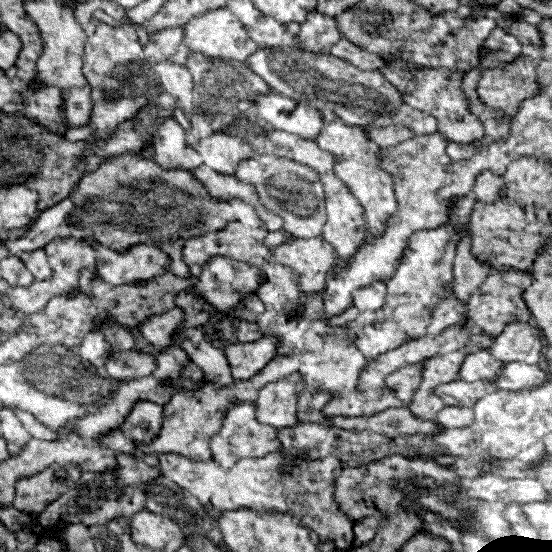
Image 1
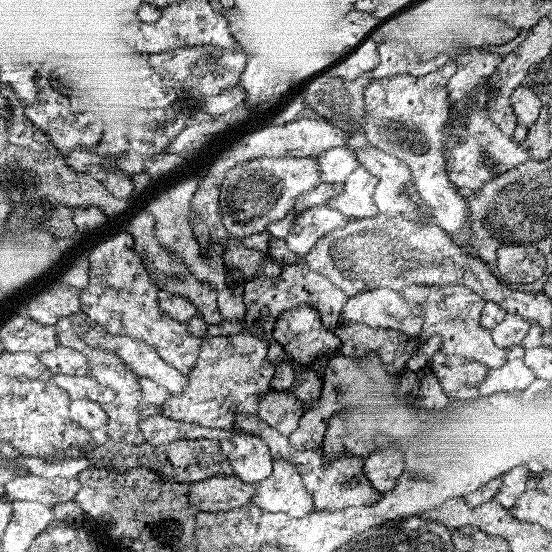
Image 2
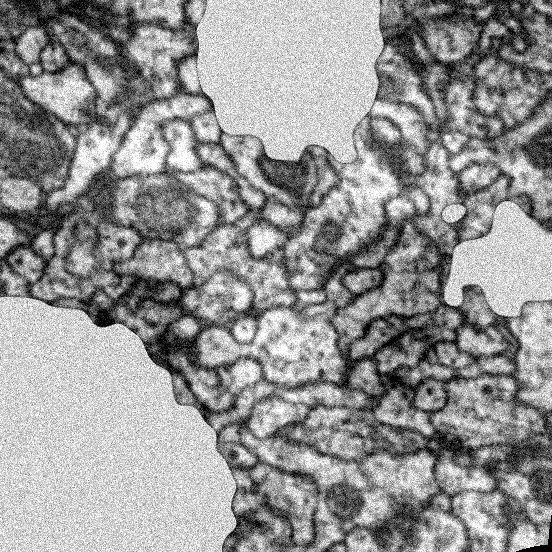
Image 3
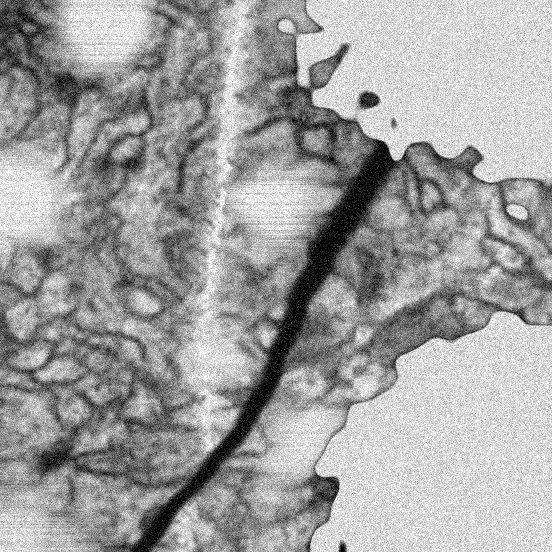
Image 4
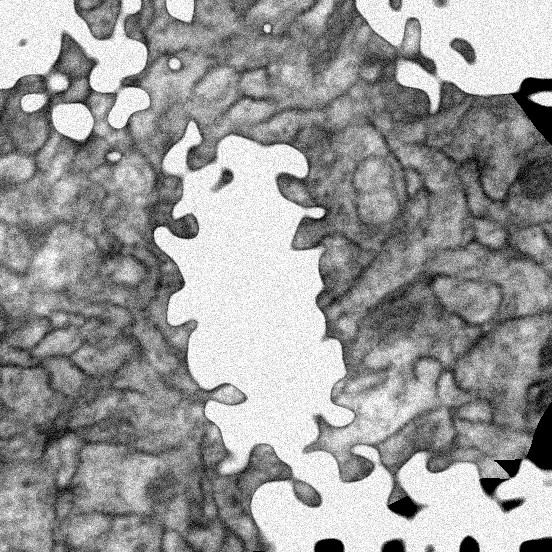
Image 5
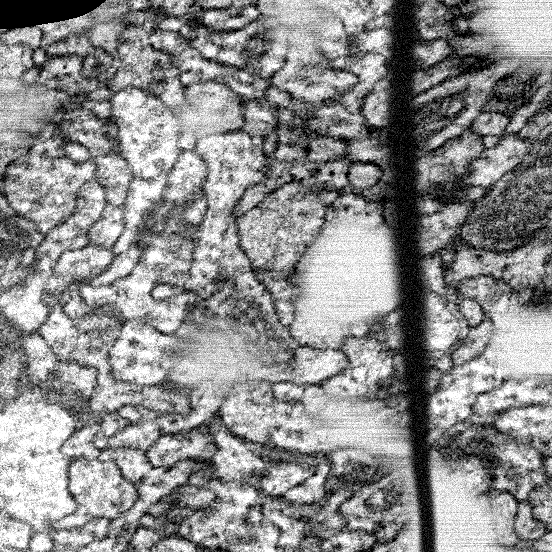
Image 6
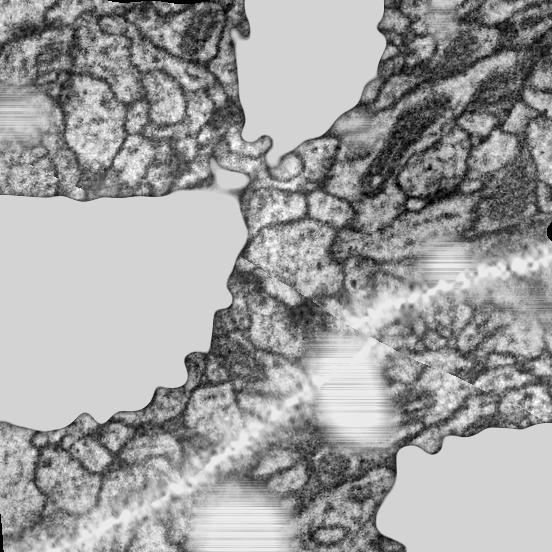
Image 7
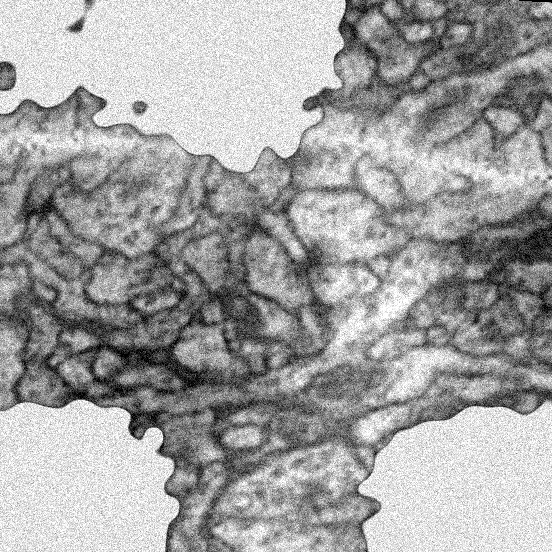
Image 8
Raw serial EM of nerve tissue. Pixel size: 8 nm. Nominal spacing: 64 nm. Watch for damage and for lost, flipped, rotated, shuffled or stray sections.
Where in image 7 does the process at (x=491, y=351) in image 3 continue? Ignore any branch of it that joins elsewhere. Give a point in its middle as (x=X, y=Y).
(x=85, y=422)

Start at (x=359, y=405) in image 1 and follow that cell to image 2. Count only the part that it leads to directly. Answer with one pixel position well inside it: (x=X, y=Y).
(x=232, y=376)

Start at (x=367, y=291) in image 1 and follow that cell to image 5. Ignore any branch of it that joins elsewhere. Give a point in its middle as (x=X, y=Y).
(x=118, y=270)

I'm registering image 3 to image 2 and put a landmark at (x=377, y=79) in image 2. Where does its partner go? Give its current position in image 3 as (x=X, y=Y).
(x=186, y=28)

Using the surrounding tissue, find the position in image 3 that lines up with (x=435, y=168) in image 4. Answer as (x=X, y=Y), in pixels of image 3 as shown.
(x=40, y=213)

